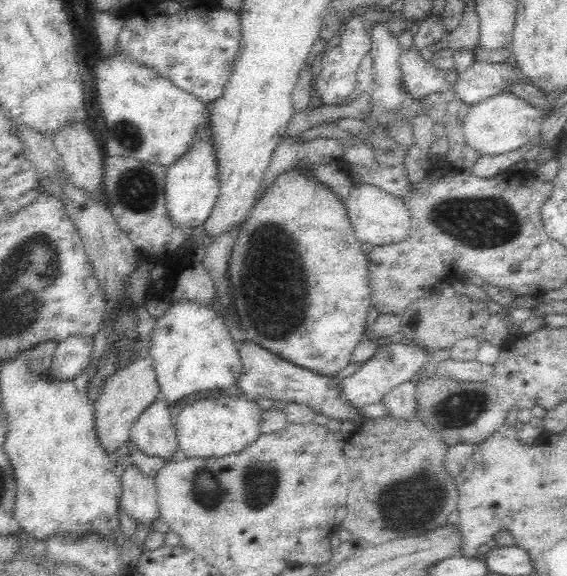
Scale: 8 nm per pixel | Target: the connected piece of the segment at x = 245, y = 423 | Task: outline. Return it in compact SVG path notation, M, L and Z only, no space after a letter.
M239 393L237 396L205 396L187 404L175 416L175 436L177 450L187 457L227 456L241 452L245 446L261 435L262 410L256 401Z

